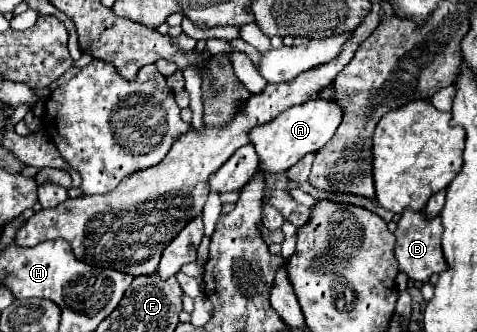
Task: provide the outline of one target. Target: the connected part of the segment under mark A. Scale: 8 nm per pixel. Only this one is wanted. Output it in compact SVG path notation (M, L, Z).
M317 99L307 101L301 105L291 107L289 111L283 111L277 119L255 127L249 131L249 139L259 155L259 167L263 173L283 173L289 167L293 167L303 155L315 153L321 149L335 133L335 129L341 123L341 107L333 101Z

